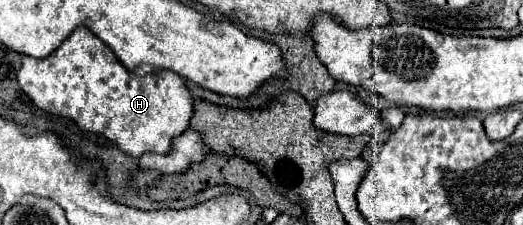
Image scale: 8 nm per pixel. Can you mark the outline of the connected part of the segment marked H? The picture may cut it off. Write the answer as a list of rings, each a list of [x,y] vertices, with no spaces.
[[[78,27],[54,53],[44,59],[36,59],[30,55],[22,55],[22,65],[18,71],[18,83],[26,95],[44,111],[60,117],[68,117],[76,121],[76,125],[84,131],[100,133],[114,141],[124,153],[132,155],[138,163],[142,153],[166,153],[170,151],[172,137],[184,133],[188,129],[188,121],[192,117],[192,95],[186,89],[186,83],[174,71],[162,69],[146,75],[130,73],[116,55],[88,29]]]

